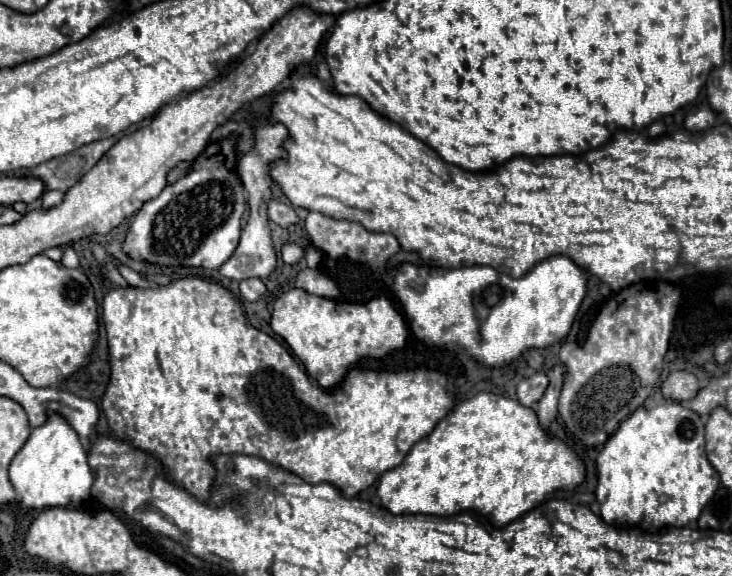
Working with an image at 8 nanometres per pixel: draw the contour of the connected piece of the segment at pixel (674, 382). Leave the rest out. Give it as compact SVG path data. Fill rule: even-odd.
M673 372L663 382L661 390L667 400L677 400L677 402L691 400L699 392L699 380L689 372Z

